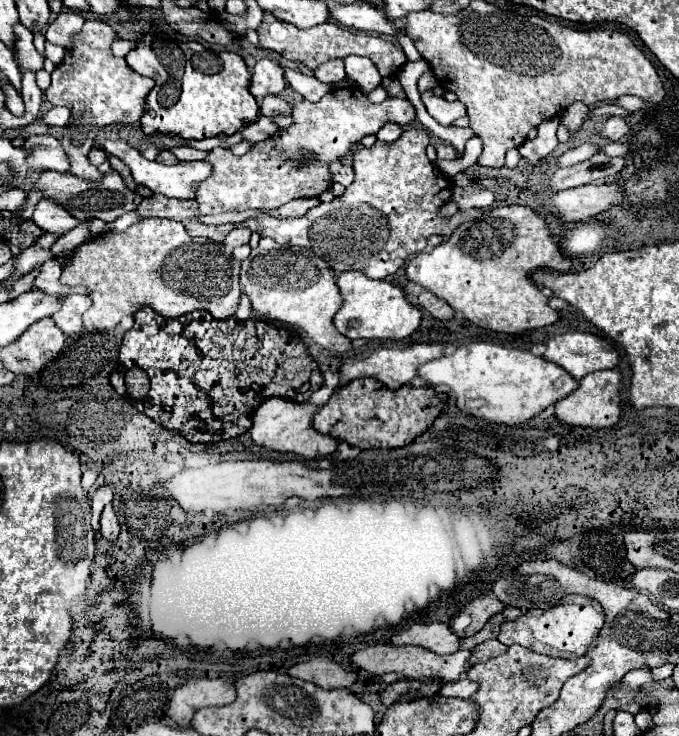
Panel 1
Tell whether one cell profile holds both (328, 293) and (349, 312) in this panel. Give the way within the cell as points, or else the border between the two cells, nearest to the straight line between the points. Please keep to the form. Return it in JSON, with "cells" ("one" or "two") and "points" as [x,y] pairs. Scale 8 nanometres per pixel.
{"cells":"two","points":[[338,275],[337,284],[342,296],[342,306],[333,316],[333,322],[336,329],[344,337],[351,340]]}

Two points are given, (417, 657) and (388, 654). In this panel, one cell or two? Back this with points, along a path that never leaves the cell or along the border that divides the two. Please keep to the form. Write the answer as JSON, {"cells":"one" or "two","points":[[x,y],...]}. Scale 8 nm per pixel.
{"cells":"one","points":[[403,654]]}

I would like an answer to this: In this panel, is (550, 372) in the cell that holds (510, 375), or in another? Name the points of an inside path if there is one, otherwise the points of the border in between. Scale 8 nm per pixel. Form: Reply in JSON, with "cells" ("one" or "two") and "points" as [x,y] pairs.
{"cells":"one","points":[[517,371],[527,371]]}

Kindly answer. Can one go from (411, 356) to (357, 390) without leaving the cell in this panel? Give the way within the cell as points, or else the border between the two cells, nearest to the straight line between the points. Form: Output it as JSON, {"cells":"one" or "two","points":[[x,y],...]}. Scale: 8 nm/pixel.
{"cells":"two","points":[[337,388],[348,386],[348,383],[363,378],[376,379],[384,387],[391,390],[400,389],[400,387],[410,384]]}

